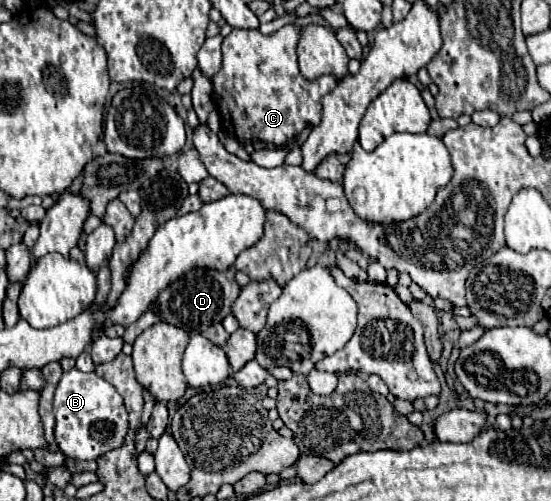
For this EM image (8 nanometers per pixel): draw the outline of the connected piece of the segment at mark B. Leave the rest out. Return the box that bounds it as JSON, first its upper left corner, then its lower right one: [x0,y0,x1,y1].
[53,369,127,461]

